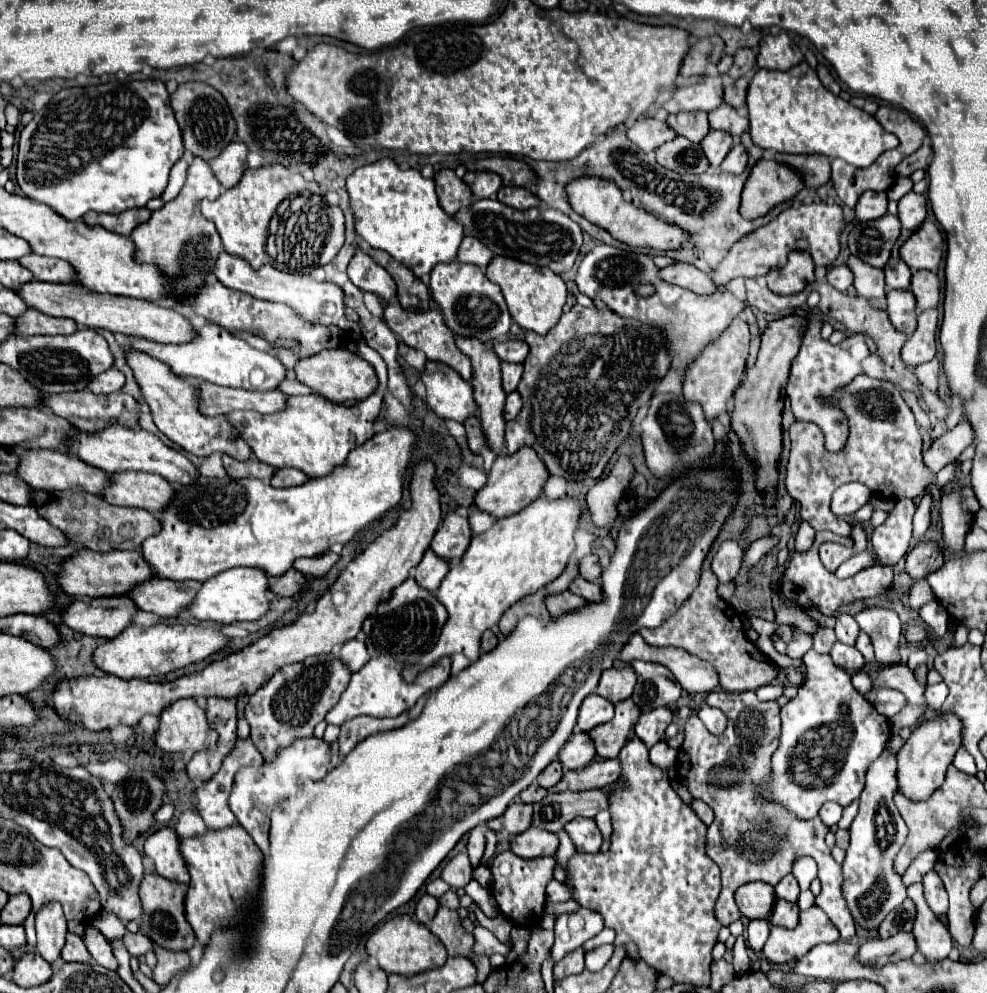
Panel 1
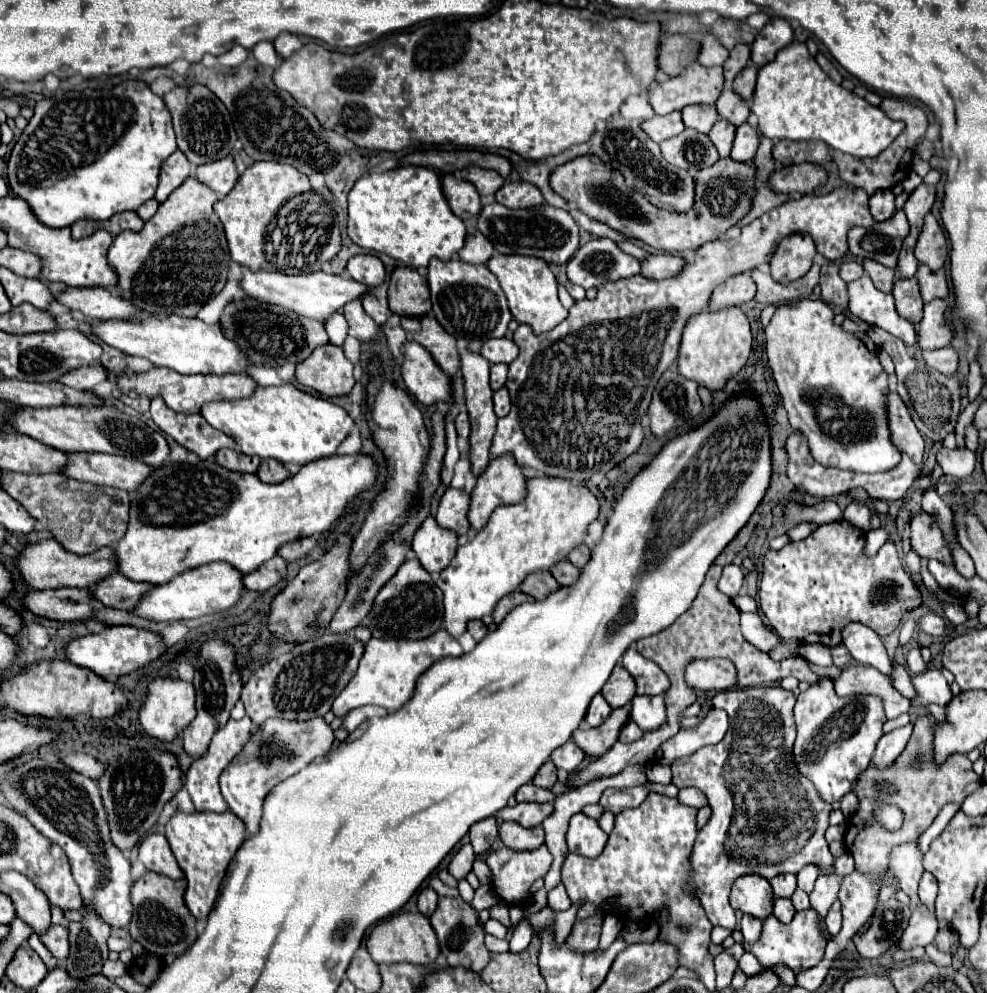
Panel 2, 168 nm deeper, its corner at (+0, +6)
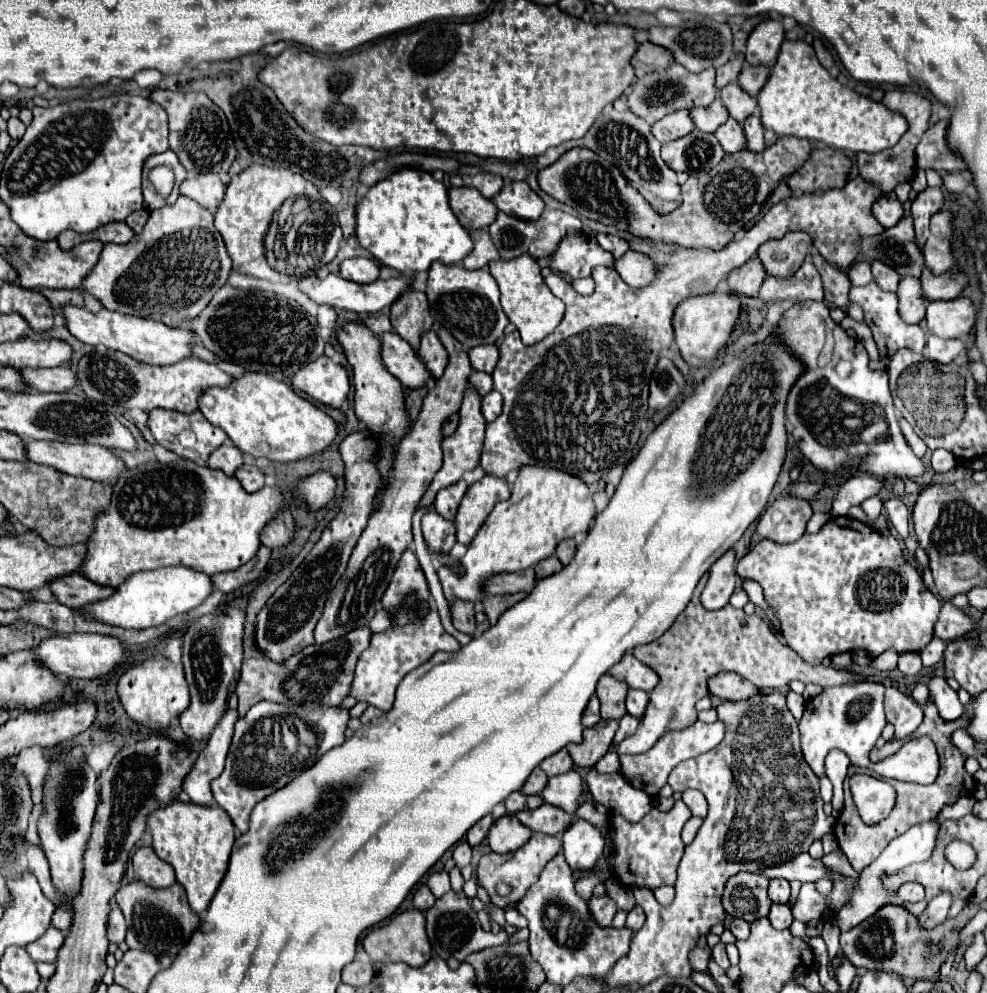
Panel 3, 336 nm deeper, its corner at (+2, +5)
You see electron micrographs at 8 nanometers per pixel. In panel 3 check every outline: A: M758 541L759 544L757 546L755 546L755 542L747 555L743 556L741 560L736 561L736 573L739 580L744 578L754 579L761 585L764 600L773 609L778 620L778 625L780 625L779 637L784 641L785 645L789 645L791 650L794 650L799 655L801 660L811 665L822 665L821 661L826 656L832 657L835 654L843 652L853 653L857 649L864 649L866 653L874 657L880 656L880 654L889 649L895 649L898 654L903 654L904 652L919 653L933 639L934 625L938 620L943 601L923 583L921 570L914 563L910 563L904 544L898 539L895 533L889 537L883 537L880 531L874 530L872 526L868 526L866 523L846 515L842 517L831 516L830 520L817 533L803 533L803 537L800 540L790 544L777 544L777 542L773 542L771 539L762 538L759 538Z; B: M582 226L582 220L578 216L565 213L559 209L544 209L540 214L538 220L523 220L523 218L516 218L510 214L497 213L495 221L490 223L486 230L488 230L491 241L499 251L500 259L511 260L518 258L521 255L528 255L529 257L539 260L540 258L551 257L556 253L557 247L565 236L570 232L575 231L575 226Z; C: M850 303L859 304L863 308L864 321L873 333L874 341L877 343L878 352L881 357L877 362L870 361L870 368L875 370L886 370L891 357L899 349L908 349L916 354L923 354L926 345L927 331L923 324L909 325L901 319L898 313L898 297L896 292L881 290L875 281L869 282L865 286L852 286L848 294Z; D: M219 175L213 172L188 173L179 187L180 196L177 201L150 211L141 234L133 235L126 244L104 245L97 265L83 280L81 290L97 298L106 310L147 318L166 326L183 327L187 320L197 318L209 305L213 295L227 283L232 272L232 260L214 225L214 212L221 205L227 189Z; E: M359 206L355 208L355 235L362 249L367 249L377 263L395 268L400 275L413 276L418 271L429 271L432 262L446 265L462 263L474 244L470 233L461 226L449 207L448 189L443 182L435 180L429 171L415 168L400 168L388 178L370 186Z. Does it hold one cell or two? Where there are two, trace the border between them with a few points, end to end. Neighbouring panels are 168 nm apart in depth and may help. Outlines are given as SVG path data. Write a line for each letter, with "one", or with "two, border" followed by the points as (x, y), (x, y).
A: one
B: one
C: one
D: two, border (180, 195), (191, 197), (213, 213)
E: one

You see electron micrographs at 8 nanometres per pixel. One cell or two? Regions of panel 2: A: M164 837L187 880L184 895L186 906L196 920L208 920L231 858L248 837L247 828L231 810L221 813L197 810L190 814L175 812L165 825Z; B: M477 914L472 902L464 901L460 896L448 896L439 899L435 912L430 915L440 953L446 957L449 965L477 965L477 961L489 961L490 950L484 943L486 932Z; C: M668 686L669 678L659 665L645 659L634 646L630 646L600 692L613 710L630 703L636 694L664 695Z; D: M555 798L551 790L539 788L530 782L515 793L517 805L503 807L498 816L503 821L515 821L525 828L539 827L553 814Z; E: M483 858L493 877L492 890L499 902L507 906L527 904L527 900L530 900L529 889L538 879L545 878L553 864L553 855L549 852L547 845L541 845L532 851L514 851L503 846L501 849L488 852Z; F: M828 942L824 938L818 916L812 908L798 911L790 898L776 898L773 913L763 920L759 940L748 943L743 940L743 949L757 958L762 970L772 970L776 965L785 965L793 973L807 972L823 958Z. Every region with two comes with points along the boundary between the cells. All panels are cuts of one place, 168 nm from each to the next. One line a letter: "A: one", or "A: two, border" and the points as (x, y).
A: one
B: one
C: two, border (619, 662), (634, 680), (636, 693)
D: two, border (517, 803), (523, 801), (553, 803)
E: one
F: two, border (795, 911), (792, 919), (787, 923), (782, 922), (772, 913)

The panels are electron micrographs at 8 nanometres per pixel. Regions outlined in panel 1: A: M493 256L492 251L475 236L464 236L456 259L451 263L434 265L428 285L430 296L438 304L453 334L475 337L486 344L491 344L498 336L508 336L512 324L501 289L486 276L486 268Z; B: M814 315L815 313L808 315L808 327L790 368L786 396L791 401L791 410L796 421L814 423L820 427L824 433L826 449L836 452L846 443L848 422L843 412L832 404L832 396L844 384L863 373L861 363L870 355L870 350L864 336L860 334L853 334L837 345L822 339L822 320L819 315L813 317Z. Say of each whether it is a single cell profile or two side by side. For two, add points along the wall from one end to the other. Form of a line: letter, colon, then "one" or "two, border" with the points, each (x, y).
A: two, border (456, 259), (461, 262), (470, 262), (485, 270)
B: one

